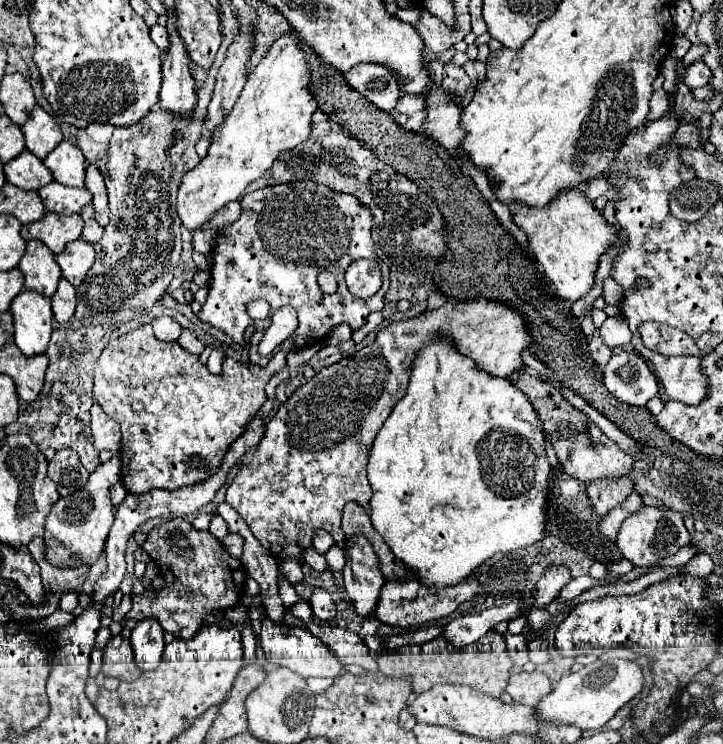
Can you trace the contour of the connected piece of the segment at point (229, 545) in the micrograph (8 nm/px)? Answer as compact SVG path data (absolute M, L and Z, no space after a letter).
M226 534L226 538L222 540L224 548L234 556L234 558L240 558L242 554L242 546L244 546L244 538L240 534Z

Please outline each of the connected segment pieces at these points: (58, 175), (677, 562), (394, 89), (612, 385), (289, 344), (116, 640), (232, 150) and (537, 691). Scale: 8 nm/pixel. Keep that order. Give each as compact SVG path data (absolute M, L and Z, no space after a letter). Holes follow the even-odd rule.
M68 140L60 142L46 158L44 164L50 168L56 182L64 186L84 186L84 170L86 160L78 146L70 144Z
M684 546L682 550L678 550L678 554L672 554L670 558L666 558L666 562L662 562L662 566L656 566L656 568L668 568L668 566L684 566L692 556L696 554L694 548L690 546Z
M358 64L344 74L346 84L384 112L392 112L402 90L390 70L380 64Z
M636 352L614 354L604 368L606 388L622 402L632 406L646 406L658 394L658 378L648 362Z
M294 182L294 184L276 184L266 186L256 192L244 194L240 200L240 218L220 230L216 246L212 250L212 268L210 268L210 284L208 284L208 298L198 312L200 322L210 324L216 330L222 330L226 336L230 336L236 344L246 346L242 334L248 324L252 324L252 318L246 312L246 304L252 300L266 300L270 304L270 314L274 314L280 306L290 304L298 310L300 326L298 330L278 346L278 350L294 350L294 348L306 348L312 346L328 336L328 332L342 322L346 322L352 332L362 328L366 324L366 318L374 310L384 308L384 294L390 286L390 268L380 262L384 284L372 298L356 298L350 294L344 282L346 268L350 262L360 258L376 258L374 242L372 242L372 214L366 204L362 204L356 196L334 192L328 186L316 184L316 182ZM322 270L328 270L338 280L338 292L332 296L326 296L320 292L318 286L318 274Z
M122 636L108 638L102 650L102 674L114 676L124 682L132 682L142 674L134 664L134 654L128 638L122 638Z
M292 30L270 46L268 54L248 76L232 112L214 132L206 158L184 176L178 190L178 216L190 232L200 230L200 224L208 222L216 210L238 200L250 182L272 168L282 150L294 148L310 136L312 114L318 104L310 92L308 58L300 42L298 32Z
M520 672L508 680L506 692L514 698L518 704L536 706L544 694L550 694L552 684L546 674L542 672Z

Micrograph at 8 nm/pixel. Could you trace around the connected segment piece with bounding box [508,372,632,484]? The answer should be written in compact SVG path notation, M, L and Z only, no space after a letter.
M526 372L510 374L514 386L526 394L530 404L534 406L538 420L544 428L544 438L552 444L562 470L570 474L572 478L578 478L582 482L592 482L596 478L618 478L626 476L630 472L630 456L616 446L614 440L610 440L586 414L576 410L554 386L538 380L536 376L530 376Z

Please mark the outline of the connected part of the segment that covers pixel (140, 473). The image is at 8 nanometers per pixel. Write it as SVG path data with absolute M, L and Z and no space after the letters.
M144 324L120 338L114 338L100 354L96 366L94 366L94 398L96 402L102 406L102 410L120 424L122 428L122 484L124 488L130 492L130 494L146 494L154 488L162 488L162 490L178 490L182 486L192 486L196 482L202 482L206 478L210 478L212 474L218 472L220 464L222 464L222 458L226 454L226 450L230 448L230 444L244 432L248 420L260 410L260 406L266 402L266 384L268 384L270 376L264 372L264 368L260 366L242 366L238 360L234 358L226 358L226 364L224 364L224 376L212 376L208 372L206 366L202 366L198 362L198 356L194 354L188 354L178 342L160 342L154 332L152 332L152 326L150 324Z

